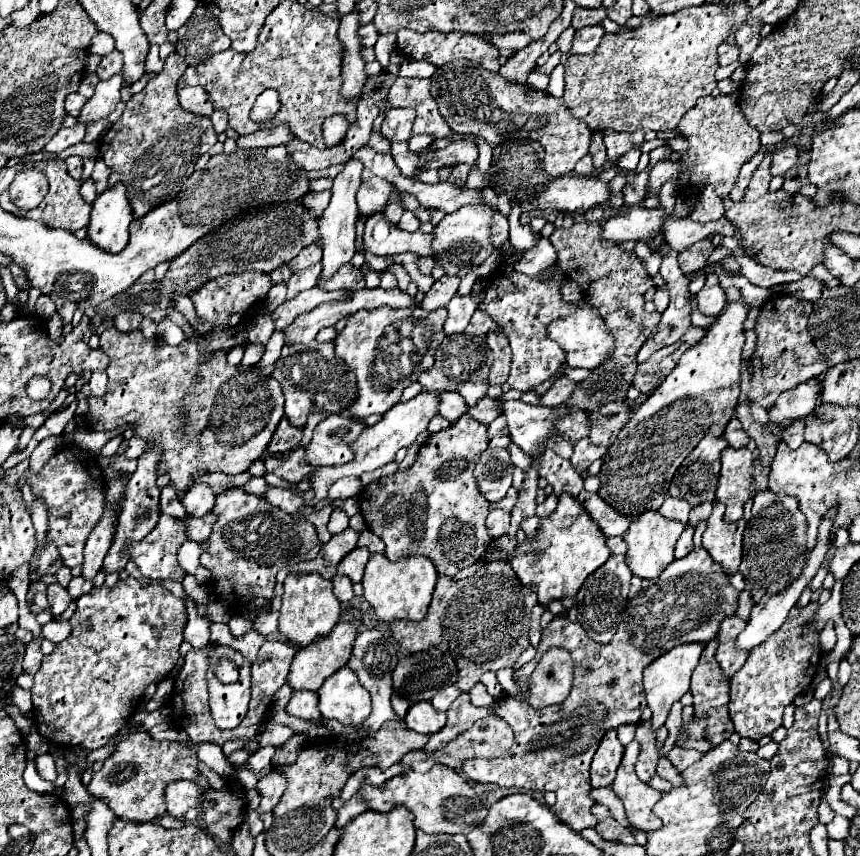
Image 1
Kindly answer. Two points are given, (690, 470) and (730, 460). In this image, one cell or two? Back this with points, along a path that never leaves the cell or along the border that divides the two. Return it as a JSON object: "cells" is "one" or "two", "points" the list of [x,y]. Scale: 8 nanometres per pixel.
{"cells":"two","points":[[716,502],[717,485],[720,477],[720,454],[721,451],[723,451],[723,449],[726,449],[728,446]]}

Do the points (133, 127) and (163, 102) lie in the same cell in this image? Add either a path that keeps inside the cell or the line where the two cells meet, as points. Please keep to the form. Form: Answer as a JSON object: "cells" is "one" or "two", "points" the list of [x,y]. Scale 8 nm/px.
{"cells":"one","points":[[150,114]]}

